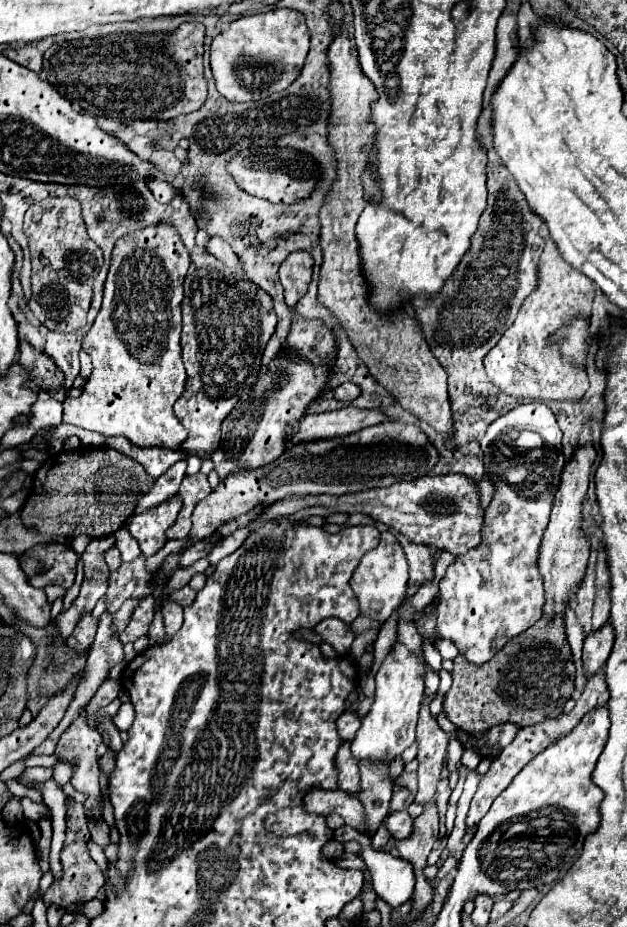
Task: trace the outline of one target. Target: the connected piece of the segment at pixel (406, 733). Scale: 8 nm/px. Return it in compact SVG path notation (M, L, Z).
M393 649L387 653L375 675L377 679L375 703L369 715L363 719L355 741L351 743L351 751L357 761L365 757L371 757L375 761L391 761L395 755L401 755L415 741L415 725L425 689L425 681L423 681L425 673L427 673L427 665L415 653L409 653L407 659L403 661L397 661L393 657Z

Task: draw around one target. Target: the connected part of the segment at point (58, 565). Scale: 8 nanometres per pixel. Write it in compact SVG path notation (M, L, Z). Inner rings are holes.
M69 547L61 551L55 557L55 565L45 571L43 575L35 575L29 579L29 585L33 587L47 587L47 585L61 585L63 589L69 589L75 579L75 567L77 567L79 555Z

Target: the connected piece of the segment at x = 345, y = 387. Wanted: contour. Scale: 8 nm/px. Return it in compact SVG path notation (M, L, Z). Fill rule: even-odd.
M343 383L335 389L335 399L339 401L353 401L361 395L361 389L355 383Z

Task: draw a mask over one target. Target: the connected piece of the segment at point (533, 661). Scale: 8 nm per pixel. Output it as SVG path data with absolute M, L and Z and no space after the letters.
M543 615L537 625L511 639L489 663L473 665L463 655L457 655L453 665L453 685L447 693L443 713L457 729L471 733L479 743L495 725L515 723L517 727L527 727L559 717L575 687L575 665L563 615Z

